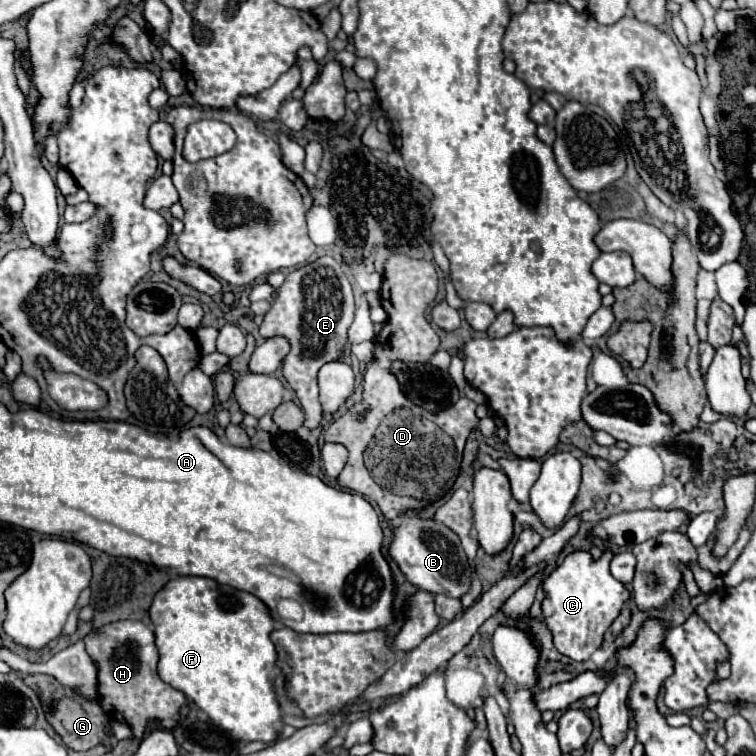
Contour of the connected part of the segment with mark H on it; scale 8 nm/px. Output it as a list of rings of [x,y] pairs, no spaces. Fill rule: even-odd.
[[[117,621],[89,633],[85,637],[87,653],[97,665],[97,695],[99,705],[109,719],[127,723],[139,739],[151,725],[171,729],[177,725],[179,707],[187,705],[187,697],[163,683],[157,675],[157,645],[153,631],[141,621]]]

